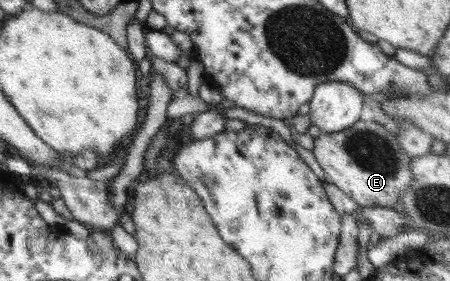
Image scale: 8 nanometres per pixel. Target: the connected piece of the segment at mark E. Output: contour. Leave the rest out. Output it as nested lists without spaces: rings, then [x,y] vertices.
[[[358,120],[352,127],[348,127],[344,131],[338,131],[338,133],[321,133],[314,139],[313,153],[326,175],[325,180],[328,183],[334,183],[350,199],[353,199],[358,205],[363,207],[382,206],[397,208],[402,193],[414,181],[414,174],[410,173],[410,161],[412,161],[412,157],[402,150],[398,138],[388,132],[378,122]]]

